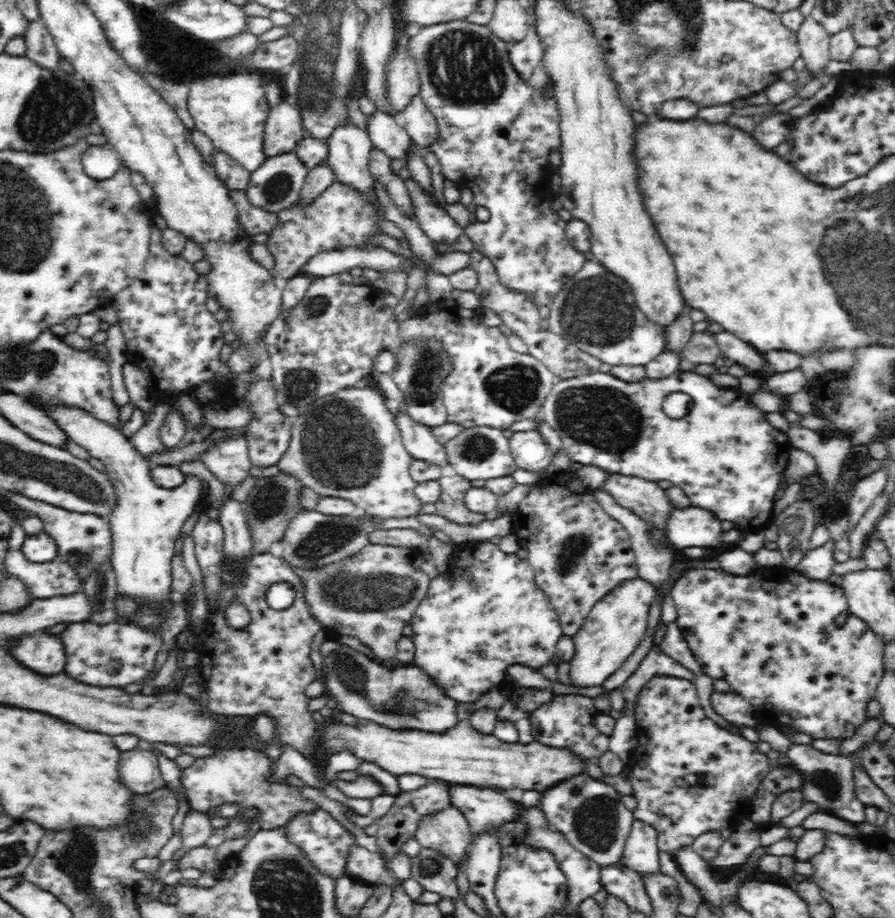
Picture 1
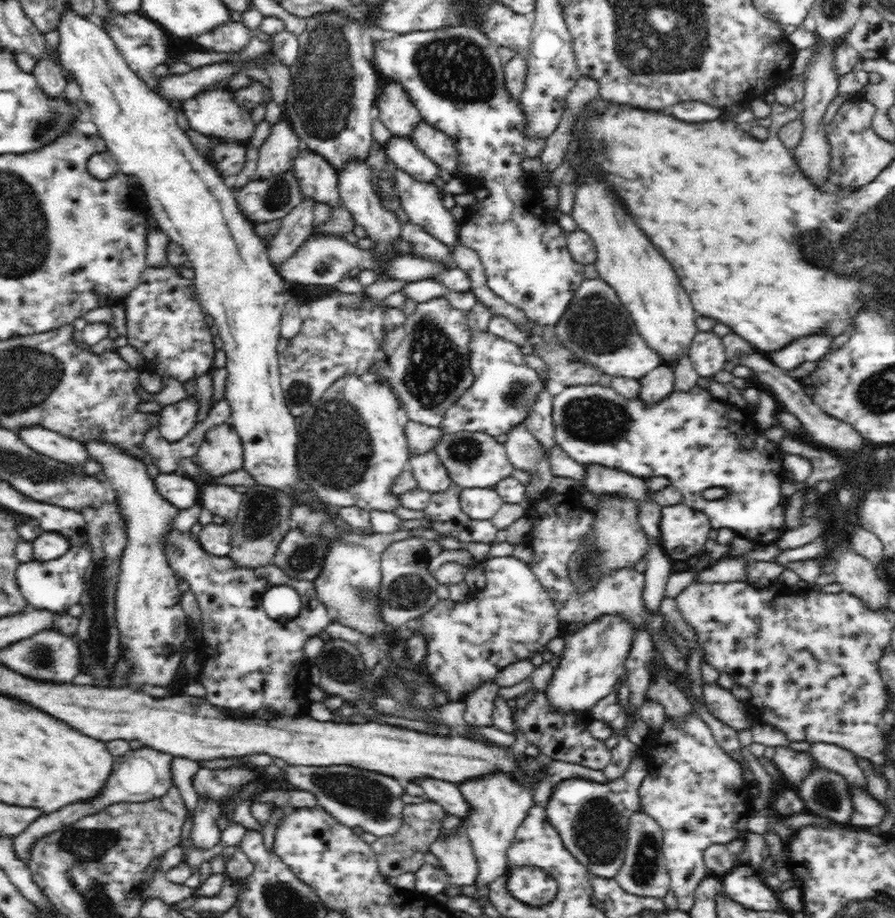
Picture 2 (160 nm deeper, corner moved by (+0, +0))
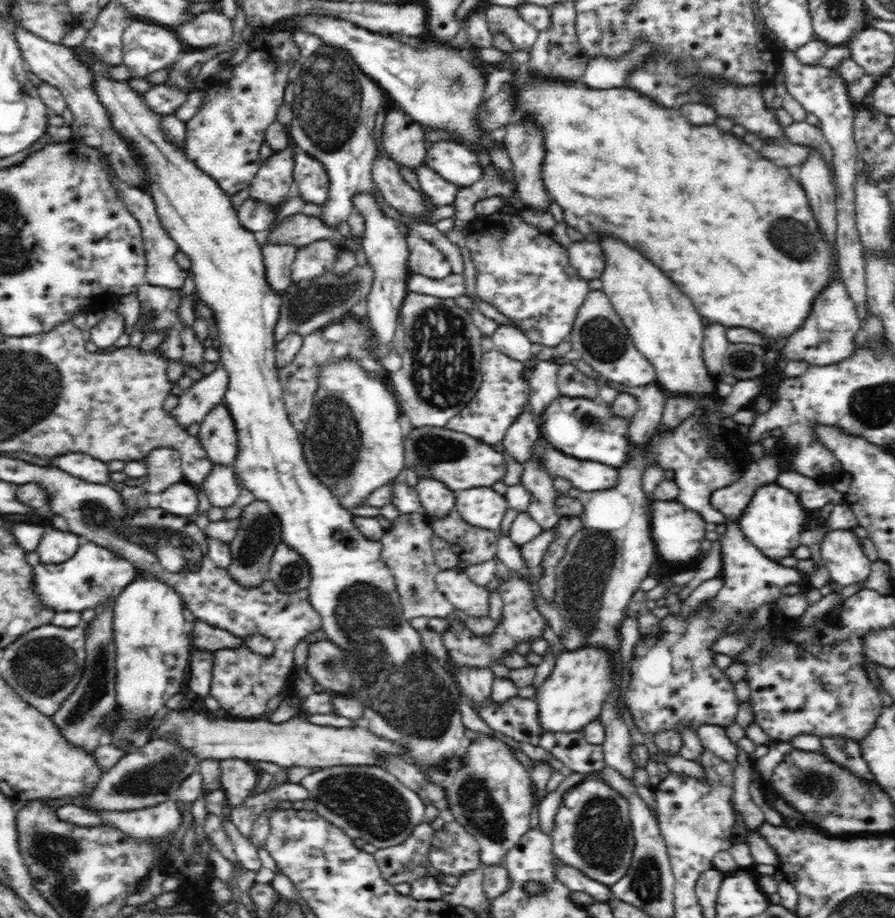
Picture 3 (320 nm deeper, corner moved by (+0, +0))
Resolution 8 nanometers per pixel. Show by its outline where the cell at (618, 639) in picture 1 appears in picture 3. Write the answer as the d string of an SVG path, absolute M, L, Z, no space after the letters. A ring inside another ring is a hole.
M584 645L579 649L569 650L568 652L562 651L558 655L558 660L550 676L542 682L541 686L537 688L535 696L533 696L538 707L540 727L551 733L571 733L580 732L587 724L596 721L614 686L612 684L614 656L615 653L598 645Z

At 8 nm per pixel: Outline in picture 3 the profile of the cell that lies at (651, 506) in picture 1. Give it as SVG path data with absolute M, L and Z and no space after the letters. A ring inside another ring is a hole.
M538 438L528 460L536 461L554 480L564 478L572 487L588 493L606 491L616 485L619 473L616 467L597 462L585 462L565 455L546 439Z

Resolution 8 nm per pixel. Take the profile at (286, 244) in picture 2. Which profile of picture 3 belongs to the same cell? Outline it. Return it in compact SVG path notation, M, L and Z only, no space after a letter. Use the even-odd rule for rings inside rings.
M270 243L263 246L265 275L268 285L276 293L282 294L292 283L291 264L294 262L297 252L296 247L294 245L272 245Z

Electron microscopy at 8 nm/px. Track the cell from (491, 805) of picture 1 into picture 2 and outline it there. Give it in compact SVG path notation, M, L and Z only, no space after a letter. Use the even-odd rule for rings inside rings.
M415 778L412 780L424 790L425 798L440 805L449 815L462 819L468 812L468 801L458 791L456 783L449 783L445 780L435 778Z

